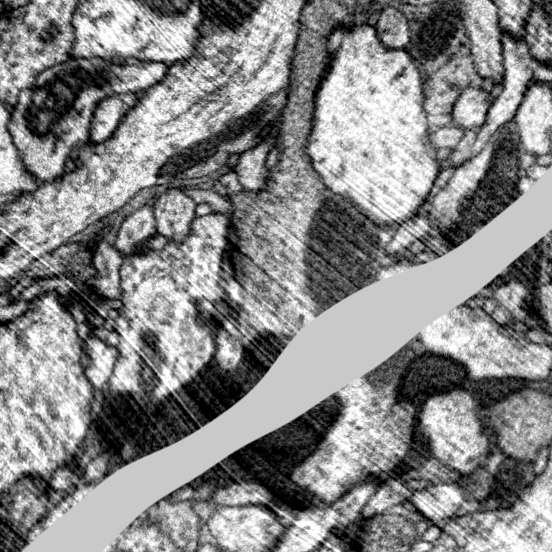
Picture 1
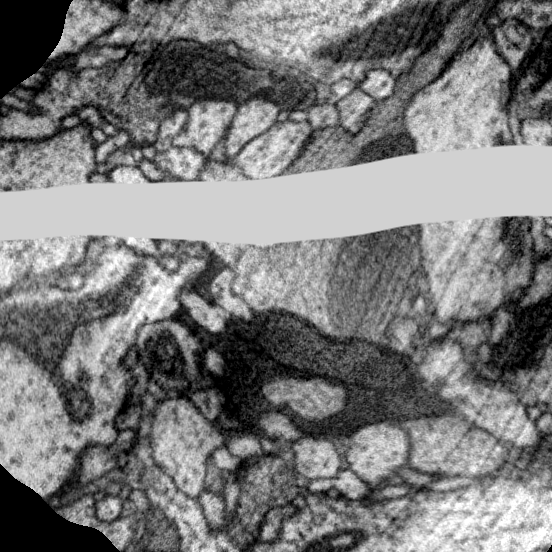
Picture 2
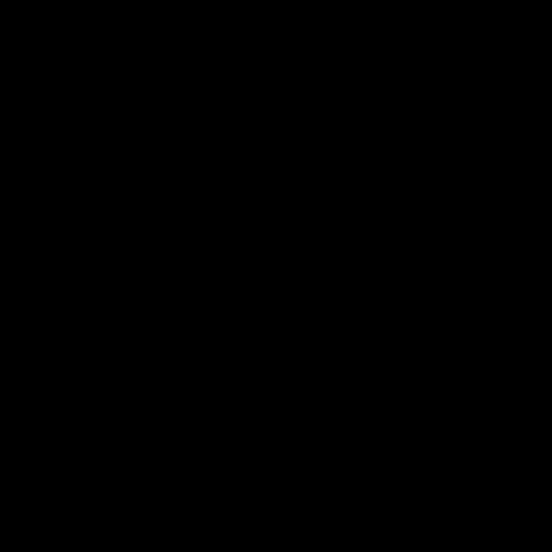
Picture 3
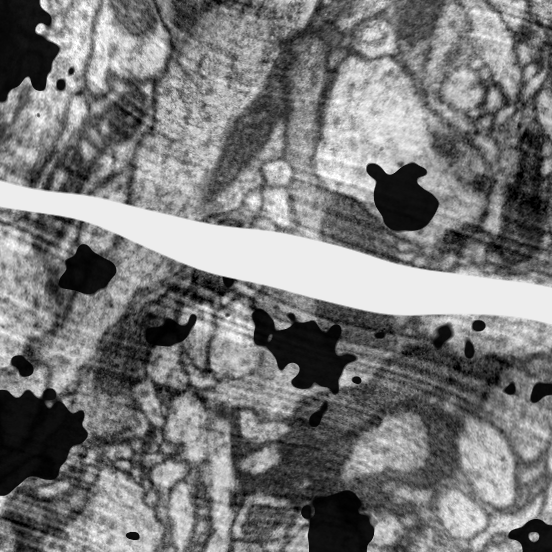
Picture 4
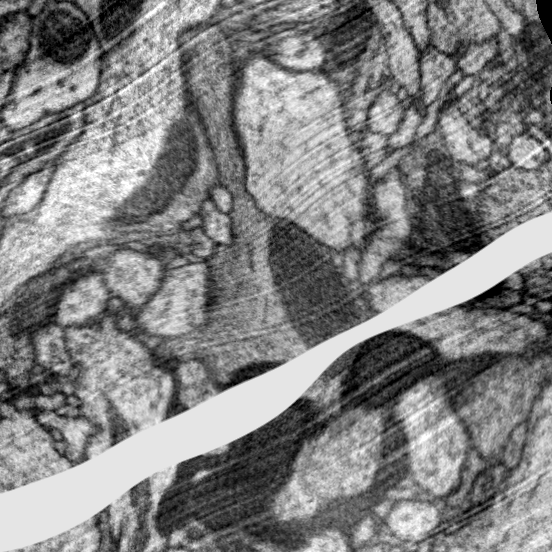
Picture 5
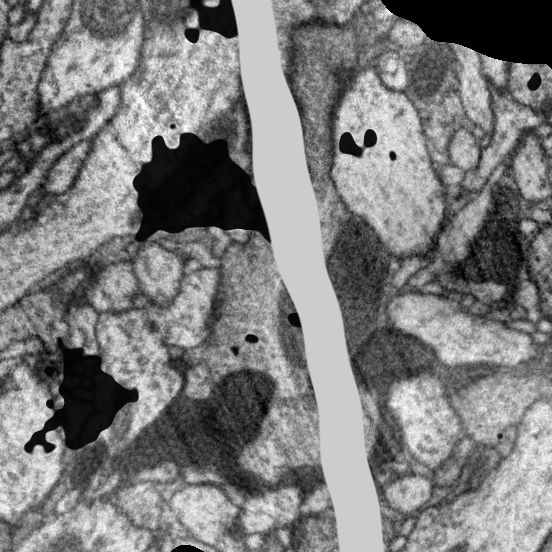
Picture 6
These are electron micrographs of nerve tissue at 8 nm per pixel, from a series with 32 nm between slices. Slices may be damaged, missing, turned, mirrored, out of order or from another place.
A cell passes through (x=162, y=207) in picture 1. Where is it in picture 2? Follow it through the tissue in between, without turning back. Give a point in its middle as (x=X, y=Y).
(x=256, y=116)

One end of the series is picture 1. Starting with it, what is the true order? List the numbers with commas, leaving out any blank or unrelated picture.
1, 6, 5, 4, 2

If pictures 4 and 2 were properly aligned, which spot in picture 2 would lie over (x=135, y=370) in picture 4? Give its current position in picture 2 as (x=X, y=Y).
(x=184, y=92)

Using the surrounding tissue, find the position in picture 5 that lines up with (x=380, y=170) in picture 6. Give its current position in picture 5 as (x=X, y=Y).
(x=290, y=165)

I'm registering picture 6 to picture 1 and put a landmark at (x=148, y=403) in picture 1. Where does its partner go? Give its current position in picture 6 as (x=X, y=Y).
(x=121, y=439)

